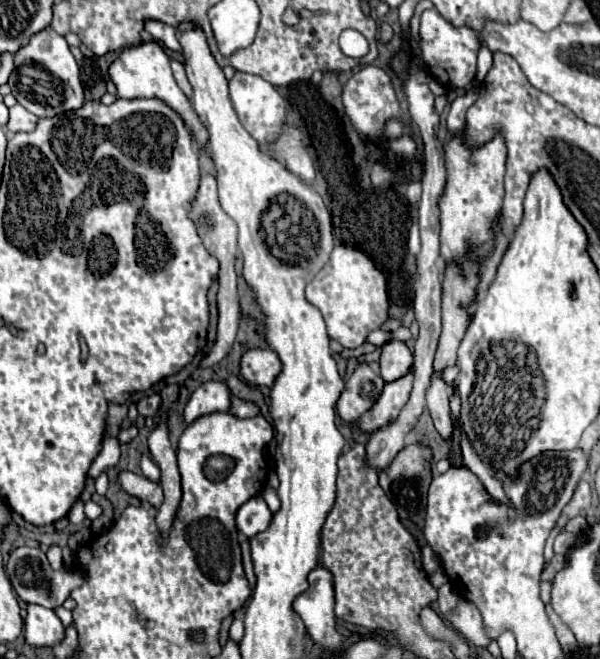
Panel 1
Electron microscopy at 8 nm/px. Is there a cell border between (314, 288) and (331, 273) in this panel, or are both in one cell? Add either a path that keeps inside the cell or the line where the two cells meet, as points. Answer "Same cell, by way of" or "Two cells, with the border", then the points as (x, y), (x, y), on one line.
Same cell, by way of (324, 283)

